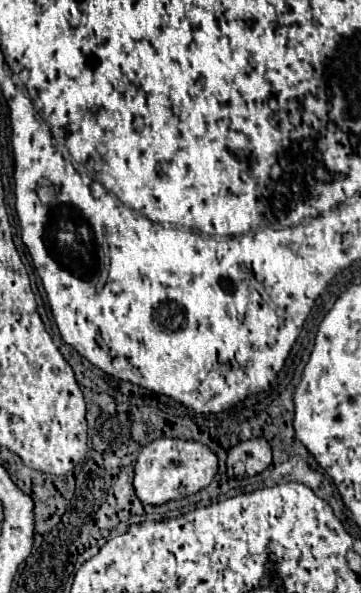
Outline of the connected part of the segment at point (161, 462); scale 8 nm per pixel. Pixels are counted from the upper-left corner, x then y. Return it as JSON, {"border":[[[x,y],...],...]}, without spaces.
{"border":[[[158,438],[142,448],[134,468],[134,490],[144,504],[164,504],[196,494],[206,488],[218,472],[218,456],[204,444],[182,438]]]}

